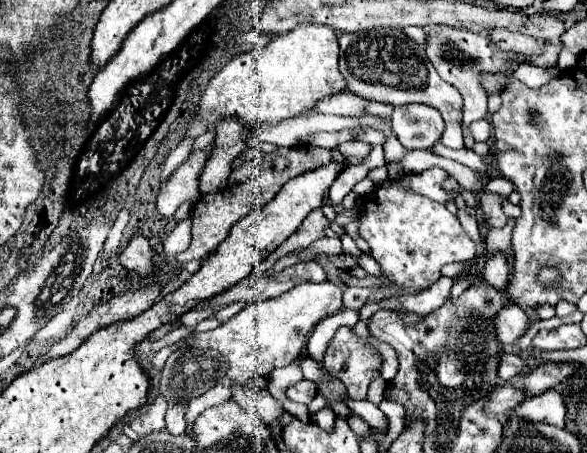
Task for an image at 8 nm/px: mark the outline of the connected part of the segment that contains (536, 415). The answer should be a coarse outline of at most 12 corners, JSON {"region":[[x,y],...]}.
{"region":[[549,389],[527,397],[509,419],[563,427],[563,397]]}

